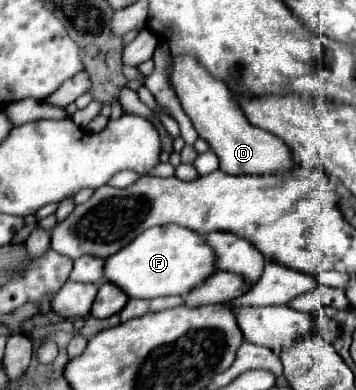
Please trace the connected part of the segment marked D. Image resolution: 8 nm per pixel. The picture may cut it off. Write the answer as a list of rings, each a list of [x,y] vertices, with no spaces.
[[[170,55],[170,85],[180,99],[184,113],[194,123],[198,135],[208,141],[210,149],[220,159],[220,169],[230,175],[266,175],[266,173],[282,173],[292,169],[296,163],[292,159],[290,149],[276,139],[272,133],[262,133],[262,129],[254,129],[246,125],[246,117],[234,109],[234,101],[230,101],[230,93],[226,93],[226,83],[214,79],[194,55]]]

